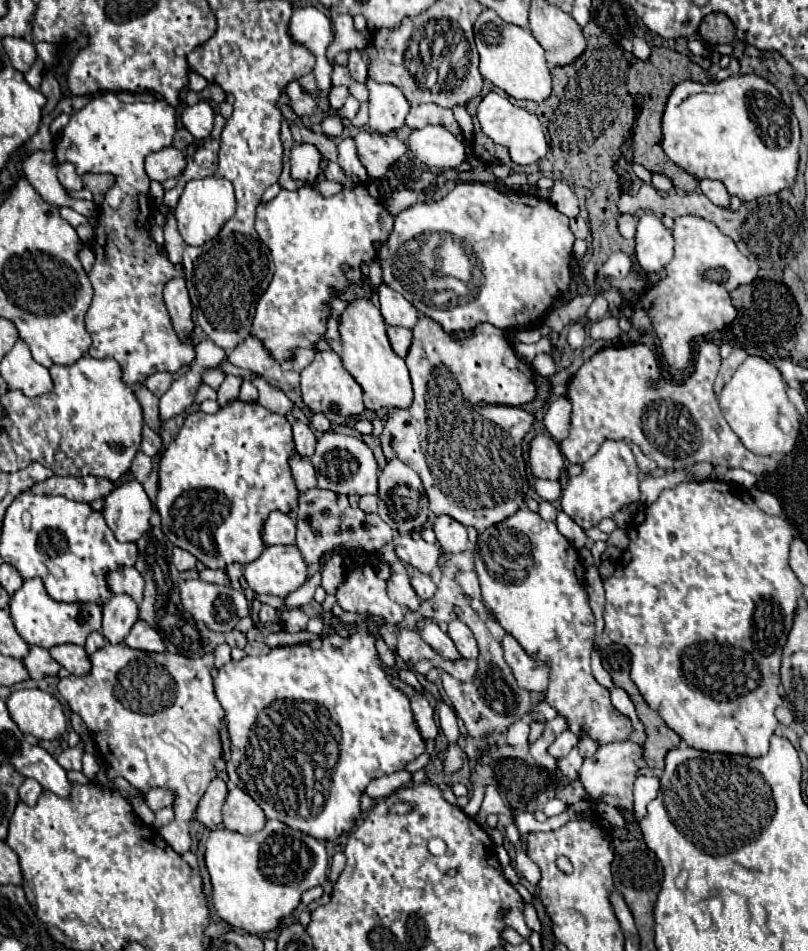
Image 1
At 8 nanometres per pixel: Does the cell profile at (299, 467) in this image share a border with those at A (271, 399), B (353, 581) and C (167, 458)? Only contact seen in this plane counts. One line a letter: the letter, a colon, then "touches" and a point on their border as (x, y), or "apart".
A: apart
B: apart
C: touches (291, 472)

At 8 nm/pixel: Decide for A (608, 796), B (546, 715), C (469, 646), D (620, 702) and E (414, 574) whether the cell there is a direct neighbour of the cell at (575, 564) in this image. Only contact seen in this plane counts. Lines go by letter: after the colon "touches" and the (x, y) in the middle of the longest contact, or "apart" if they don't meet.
A: touches (614, 741)
B: touches (552, 706)
C: apart
D: touches (616, 708)
E: apart

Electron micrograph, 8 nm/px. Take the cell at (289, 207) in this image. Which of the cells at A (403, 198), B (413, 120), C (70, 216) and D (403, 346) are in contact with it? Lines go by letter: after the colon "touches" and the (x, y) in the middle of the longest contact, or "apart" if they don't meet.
A: touches (386, 208)
B: apart
C: apart
D: apart

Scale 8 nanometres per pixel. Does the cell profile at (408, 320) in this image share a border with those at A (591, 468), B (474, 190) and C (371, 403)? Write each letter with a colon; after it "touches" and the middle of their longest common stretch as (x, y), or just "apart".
A: apart
B: touches (402, 296)
C: touches (382, 317)

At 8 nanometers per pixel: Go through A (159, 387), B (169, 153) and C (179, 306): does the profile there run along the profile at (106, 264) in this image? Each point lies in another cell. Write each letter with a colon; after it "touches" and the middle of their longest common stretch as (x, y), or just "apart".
A: touches (159, 372)
B: touches (147, 156)
C: touches (168, 311)

